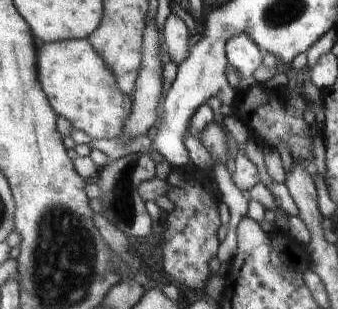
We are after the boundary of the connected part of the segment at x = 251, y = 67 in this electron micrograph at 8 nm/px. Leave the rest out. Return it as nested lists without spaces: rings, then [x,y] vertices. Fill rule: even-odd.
[[[245,33],[231,37],[227,43],[227,60],[236,73],[239,73],[241,80],[235,91],[243,93],[251,87],[257,85],[257,80],[253,79],[253,73],[257,67],[263,63],[263,53],[261,48],[253,43],[253,39]]]

